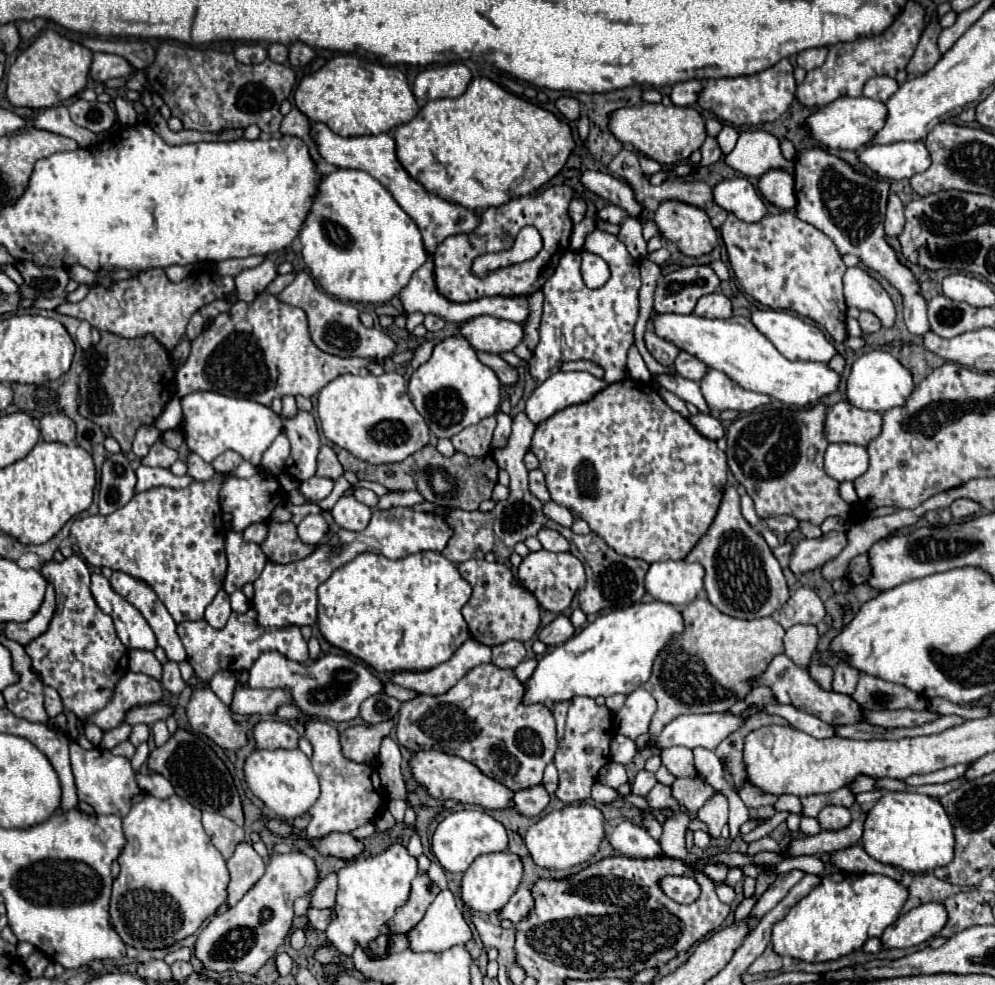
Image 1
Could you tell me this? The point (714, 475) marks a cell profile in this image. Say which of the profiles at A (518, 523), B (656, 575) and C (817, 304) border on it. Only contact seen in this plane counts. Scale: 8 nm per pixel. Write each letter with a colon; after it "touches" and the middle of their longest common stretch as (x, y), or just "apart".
A: touches (532, 438)
B: touches (667, 560)
C: apart

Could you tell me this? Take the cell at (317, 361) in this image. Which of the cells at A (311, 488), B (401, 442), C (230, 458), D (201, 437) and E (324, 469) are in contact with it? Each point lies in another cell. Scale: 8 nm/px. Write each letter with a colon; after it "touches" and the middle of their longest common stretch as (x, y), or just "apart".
A: apart
B: touches (338, 376)
C: apart
D: touches (226, 395)
E: apart

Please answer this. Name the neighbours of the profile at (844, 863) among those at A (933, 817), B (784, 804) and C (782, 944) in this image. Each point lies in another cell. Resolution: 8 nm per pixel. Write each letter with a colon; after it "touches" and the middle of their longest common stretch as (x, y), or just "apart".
A: touches (879, 860)
B: apart
C: touches (873, 873)

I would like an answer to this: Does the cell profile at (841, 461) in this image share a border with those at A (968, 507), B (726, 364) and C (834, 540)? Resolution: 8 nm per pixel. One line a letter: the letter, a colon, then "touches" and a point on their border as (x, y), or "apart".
A: apart
B: apart
C: apart

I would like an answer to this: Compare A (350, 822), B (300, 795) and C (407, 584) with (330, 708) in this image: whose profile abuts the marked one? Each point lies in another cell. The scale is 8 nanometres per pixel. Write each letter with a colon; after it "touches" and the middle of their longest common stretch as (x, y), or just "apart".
A: touches (323, 719)
B: apart
C: touches (362, 662)

